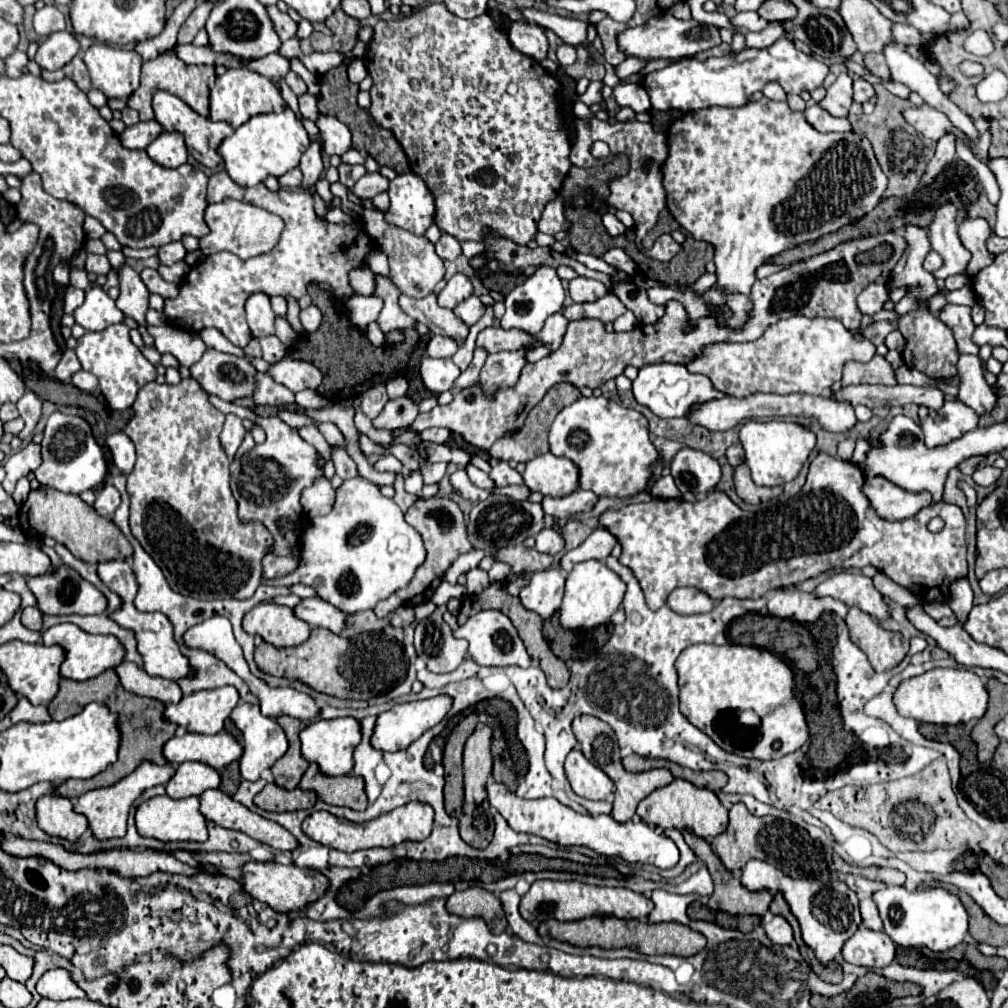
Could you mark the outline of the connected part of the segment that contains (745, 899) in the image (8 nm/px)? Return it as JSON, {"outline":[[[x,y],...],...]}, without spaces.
{"outline":[[[683,830],[683,836],[685,836],[689,848],[695,852],[695,856],[707,864],[707,868],[713,876],[715,892],[711,894],[709,904],[707,904],[711,910],[723,910],[731,916],[739,916],[739,914],[763,916],[769,910],[771,894],[767,890],[763,890],[763,892],[745,890],[741,886],[741,882],[721,864],[717,854],[711,850],[711,846],[703,838],[697,838],[697,836],[689,834],[687,830]]]}

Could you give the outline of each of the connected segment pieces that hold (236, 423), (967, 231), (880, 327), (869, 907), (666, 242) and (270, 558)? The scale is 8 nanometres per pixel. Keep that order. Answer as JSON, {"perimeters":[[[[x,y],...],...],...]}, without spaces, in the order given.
{"perimeters":[[[[227,414],[225,426],[223,426],[223,432],[221,432],[219,440],[221,440],[221,446],[223,446],[223,450],[225,450],[225,454],[227,454],[229,460],[233,460],[237,448],[241,446],[243,438],[245,438],[245,432],[247,430],[243,428],[241,420],[237,416],[233,416],[233,414]]],[[[961,218],[959,220],[959,240],[971,252],[969,274],[977,274],[981,268],[993,262],[993,254],[987,250],[987,238],[991,236],[991,228],[983,218]]],[[[883,320],[883,322],[873,322],[869,328],[865,328],[865,330],[861,330],[861,332],[863,332],[863,336],[869,338],[875,346],[879,346],[879,344],[883,344],[885,336],[887,336],[889,332],[893,332],[893,324],[887,322],[887,320]]],[[[873,898],[861,900],[859,908],[861,908],[861,918],[863,918],[863,926],[865,928],[871,928],[871,930],[881,930],[883,928],[881,918],[879,918],[879,910],[877,910]]],[[[663,236],[659,238],[657,244],[653,244],[651,250],[645,250],[645,254],[649,258],[655,258],[655,260],[663,260],[663,262],[669,262],[675,254],[679,252],[679,244],[673,242],[669,236]]],[[[267,554],[261,566],[263,566],[263,578],[275,578],[275,576],[285,576],[293,572],[297,562],[293,562],[293,558],[277,558],[273,554]]]]}

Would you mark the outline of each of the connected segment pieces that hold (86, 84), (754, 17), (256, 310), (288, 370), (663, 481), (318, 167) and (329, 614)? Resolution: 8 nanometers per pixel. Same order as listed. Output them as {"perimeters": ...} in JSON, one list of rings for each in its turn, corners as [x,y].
{"perimeters":[[[[75,56],[69,64],[65,64],[61,70],[57,72],[49,72],[49,70],[41,70],[41,76],[49,82],[59,80],[59,78],[71,78],[83,92],[91,90],[91,80],[89,80],[89,72],[85,62],[81,60],[81,56]]],[[[739,12],[730,19],[730,22],[743,30],[763,30],[767,26],[767,20],[761,18],[757,12]]],[[[263,292],[251,294],[245,300],[245,316],[247,316],[247,324],[251,328],[251,334],[255,338],[271,336],[275,332],[275,326],[273,326],[275,314],[271,310],[267,294],[263,294]]],[[[289,356],[275,362],[269,370],[269,376],[275,382],[287,386],[291,392],[299,392],[305,388],[317,390],[321,386],[321,380],[323,380],[321,372],[313,364],[303,362],[303,360],[293,360]]],[[[661,476],[651,488],[651,496],[653,498],[681,498],[681,492],[677,490],[671,476]]],[[[311,142],[309,148],[305,150],[301,164],[299,164],[301,172],[303,172],[303,186],[311,186],[319,180],[321,172],[323,172],[323,160],[321,160],[321,142]]],[[[305,598],[293,608],[293,612],[297,618],[305,620],[309,626],[313,628],[321,626],[335,634],[339,634],[347,626],[347,614],[343,614],[341,610],[337,610],[335,606],[331,606],[321,598]]]]}

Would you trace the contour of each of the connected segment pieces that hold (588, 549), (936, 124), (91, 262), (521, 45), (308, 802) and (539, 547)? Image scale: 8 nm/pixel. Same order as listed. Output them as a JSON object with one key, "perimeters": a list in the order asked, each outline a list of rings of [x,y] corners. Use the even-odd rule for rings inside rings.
{"perimeters":[[[[597,528],[595,532],[591,532],[591,536],[581,546],[563,554],[563,558],[559,560],[559,568],[569,572],[575,564],[591,560],[591,558],[603,562],[611,554],[611,548],[615,546],[615,542],[617,542],[617,538],[611,532]]],[[[923,104],[923,106],[911,106],[911,108],[903,110],[901,114],[925,138],[937,140],[947,130],[953,130],[957,138],[963,138],[965,140],[965,136],[949,122],[949,118],[945,118],[945,114],[941,114],[939,110],[927,106],[927,104]]],[[[87,254],[85,270],[87,270],[87,272],[95,272],[95,274],[107,274],[107,272],[111,270],[111,264],[109,264],[107,256],[101,256],[101,254]]],[[[524,20],[513,22],[508,29],[509,42],[523,54],[541,62],[547,56],[547,38],[542,27]]],[[[269,782],[255,798],[253,802],[261,810],[271,810],[271,812],[295,812],[295,810],[305,810],[313,808],[315,804],[315,794],[313,792],[303,792],[299,788],[295,790],[281,790],[273,782]]],[[[541,530],[541,534],[537,534],[535,540],[537,540],[535,544],[537,552],[557,554],[559,550],[563,550],[563,536],[557,534],[555,530]]]]}

